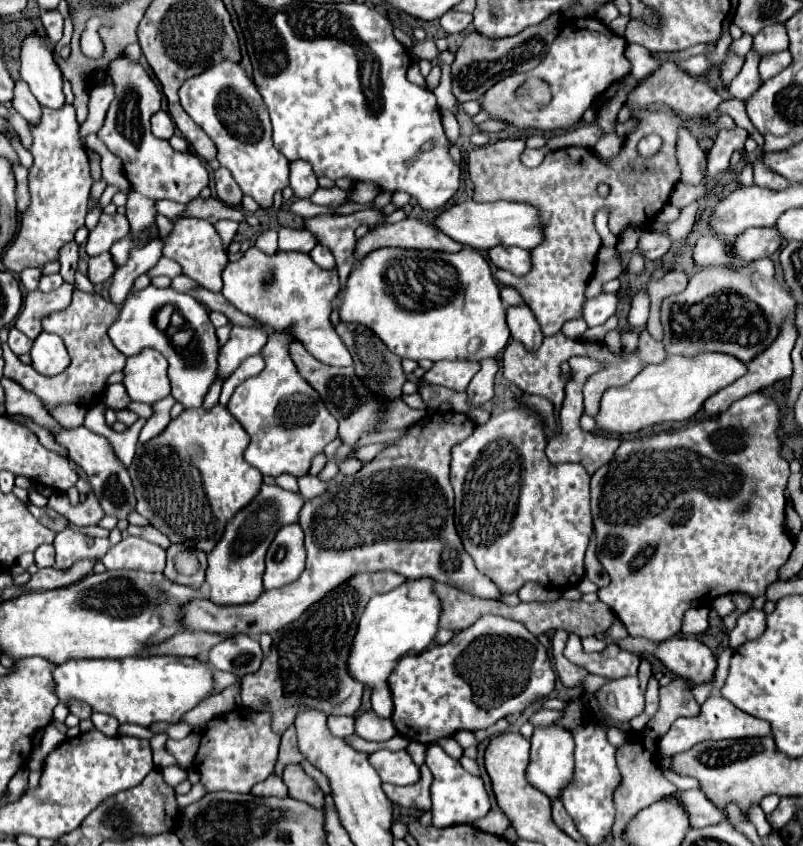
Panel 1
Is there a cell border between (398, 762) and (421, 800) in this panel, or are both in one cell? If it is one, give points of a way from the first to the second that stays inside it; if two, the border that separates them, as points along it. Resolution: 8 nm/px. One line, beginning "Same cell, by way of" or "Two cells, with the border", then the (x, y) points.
Two cells, with the border (382, 783), (394, 784), (395, 786), (408, 786), (411, 784), (416, 784), (420, 776), (419, 767)

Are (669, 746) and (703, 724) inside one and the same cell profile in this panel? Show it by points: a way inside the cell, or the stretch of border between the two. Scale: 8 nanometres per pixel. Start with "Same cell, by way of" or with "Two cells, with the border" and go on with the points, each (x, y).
Same cell, by way of (690, 741)

